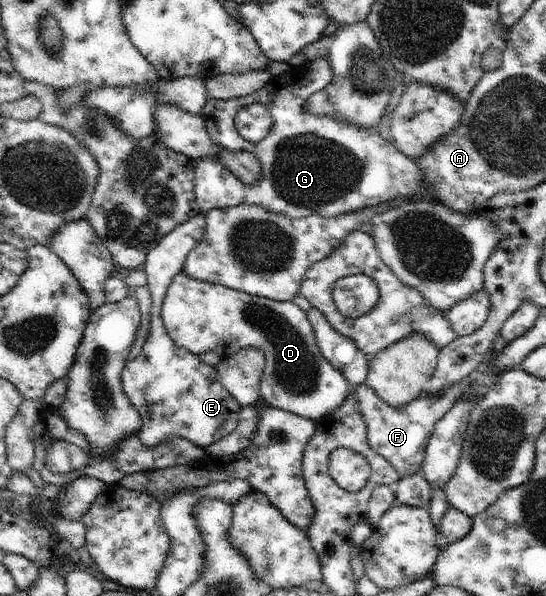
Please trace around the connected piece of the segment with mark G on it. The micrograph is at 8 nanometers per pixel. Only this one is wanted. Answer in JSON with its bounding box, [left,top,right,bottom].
[194,57,440,219]

